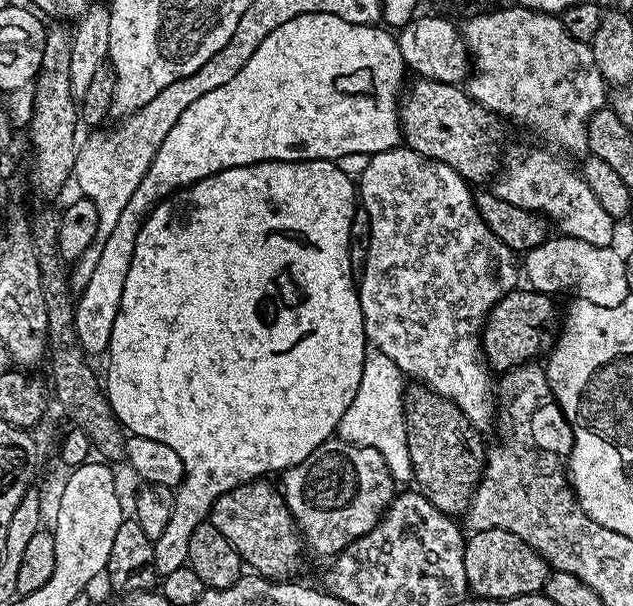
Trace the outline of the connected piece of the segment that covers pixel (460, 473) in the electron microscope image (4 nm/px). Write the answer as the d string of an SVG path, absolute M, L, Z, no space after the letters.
M411 384L403 391L403 423L407 429L409 460L415 473L414 481L419 482L418 489L443 514L452 516L466 515L479 481L483 479L485 465L484 435L475 429L475 425L445 396L430 390L428 386Z

